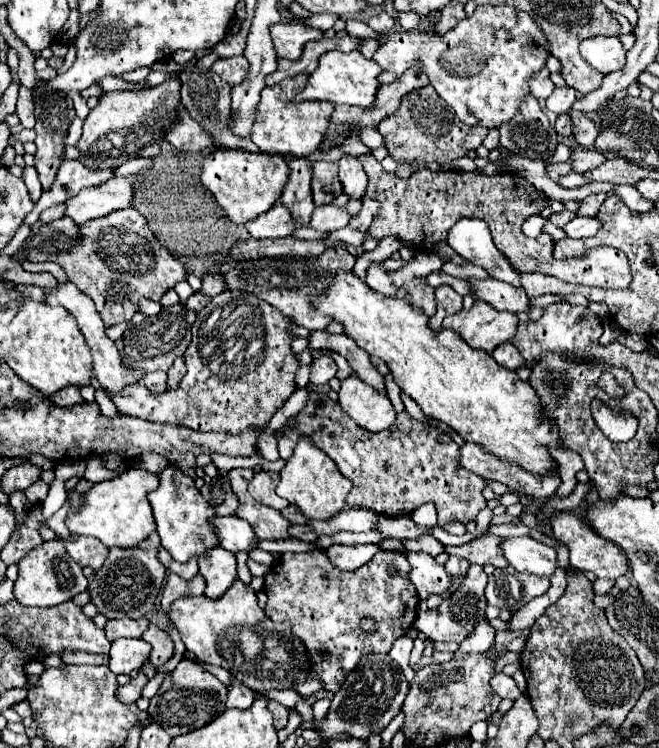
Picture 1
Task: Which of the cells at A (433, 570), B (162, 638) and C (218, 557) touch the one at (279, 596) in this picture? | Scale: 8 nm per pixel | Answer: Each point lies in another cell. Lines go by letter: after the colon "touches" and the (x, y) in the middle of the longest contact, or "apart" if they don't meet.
A: touches (409, 577)
B: apart
C: apart

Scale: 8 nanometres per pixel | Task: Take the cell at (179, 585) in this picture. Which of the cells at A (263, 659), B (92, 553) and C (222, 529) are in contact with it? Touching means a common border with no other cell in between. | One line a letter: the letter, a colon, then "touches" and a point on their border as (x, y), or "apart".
A: touches (183, 597)
B: apart
C: apart

